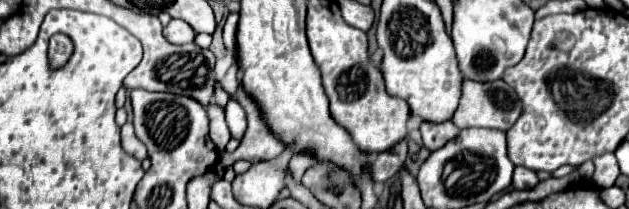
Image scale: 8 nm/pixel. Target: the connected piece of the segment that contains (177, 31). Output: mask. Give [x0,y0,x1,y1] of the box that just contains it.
[164,20,194,44]

